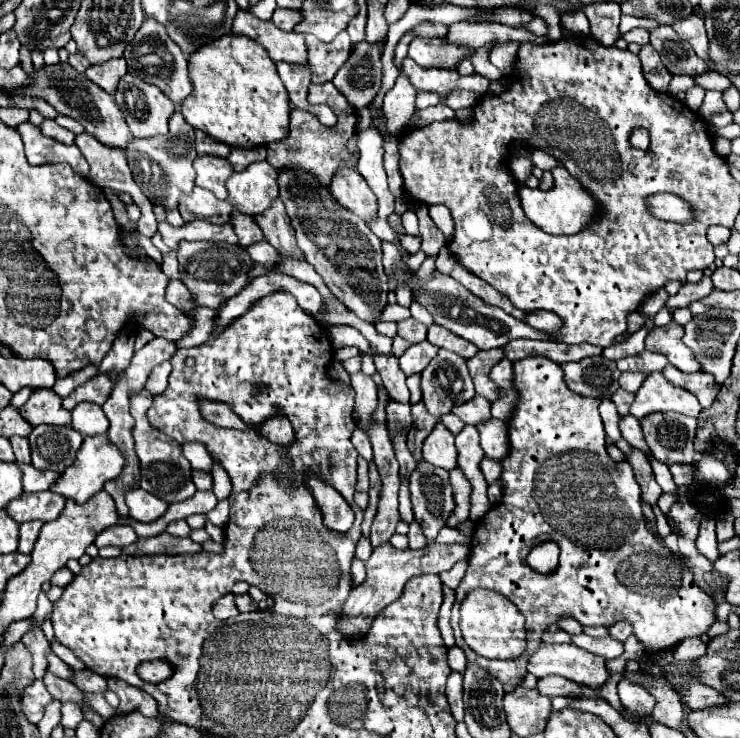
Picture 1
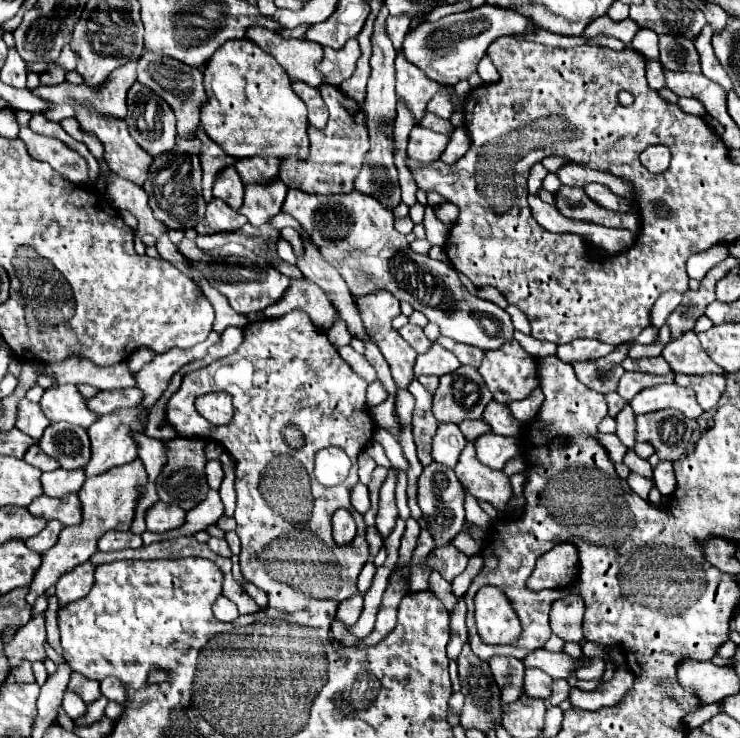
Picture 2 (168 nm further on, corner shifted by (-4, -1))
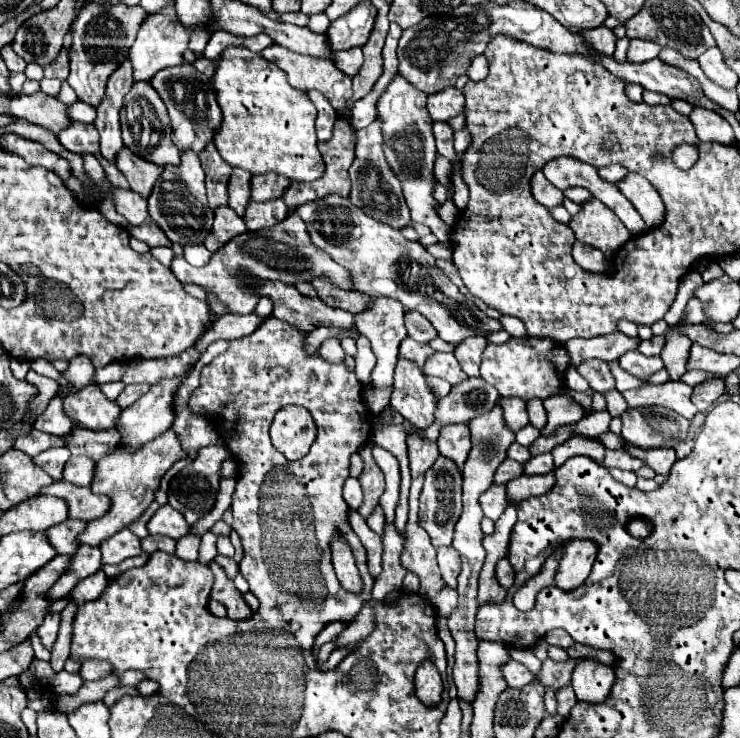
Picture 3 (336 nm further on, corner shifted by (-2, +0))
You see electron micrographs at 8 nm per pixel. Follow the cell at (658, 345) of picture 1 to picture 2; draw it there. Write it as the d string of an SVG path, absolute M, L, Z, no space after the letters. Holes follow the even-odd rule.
M694 331L680 335L680 339L670 339L664 347L662 357L670 363L674 373L686 375L708 375L708 373L724 373L700 347L700 341Z

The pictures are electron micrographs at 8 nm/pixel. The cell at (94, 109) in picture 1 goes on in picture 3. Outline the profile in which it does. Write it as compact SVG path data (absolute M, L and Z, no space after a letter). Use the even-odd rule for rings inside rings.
M122 150L116 158L116 166L118 170L126 176L126 180L130 182L130 190L134 190L136 194L140 194L142 198L150 196L150 190L154 188L154 182L160 178L162 170L160 166L154 166L138 156L134 156L130 150Z

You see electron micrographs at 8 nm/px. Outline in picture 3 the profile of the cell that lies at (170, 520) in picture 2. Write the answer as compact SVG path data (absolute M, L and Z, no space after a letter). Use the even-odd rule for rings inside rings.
M166 504L166 506L160 506L158 512L152 516L152 520L148 522L148 532L180 540L190 532L190 526L186 524L186 520L178 510Z

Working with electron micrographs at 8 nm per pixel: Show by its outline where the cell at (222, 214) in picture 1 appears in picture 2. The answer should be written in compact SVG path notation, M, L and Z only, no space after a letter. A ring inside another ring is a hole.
M212 199L206 207L204 219L196 225L198 233L214 233L214 231L238 231L248 219L238 211L230 209L224 201Z

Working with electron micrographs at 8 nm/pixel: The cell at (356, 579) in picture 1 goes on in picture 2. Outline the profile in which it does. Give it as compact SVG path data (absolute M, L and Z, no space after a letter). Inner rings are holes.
M356 593L356 595L348 597L348 599L344 599L344 601L338 605L336 619L342 621L344 625L354 625L354 623L358 621L360 613L362 613L362 603L364 603L364 599L362 599L360 593Z

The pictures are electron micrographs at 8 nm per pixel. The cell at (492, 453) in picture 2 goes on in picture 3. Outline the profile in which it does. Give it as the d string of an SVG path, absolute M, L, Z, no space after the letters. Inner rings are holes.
M514 442L514 444L510 446L510 450L508 450L508 458L518 460L520 464L526 464L526 462L532 458L532 454L530 454L530 450L528 450L526 446L520 446L518 442Z

